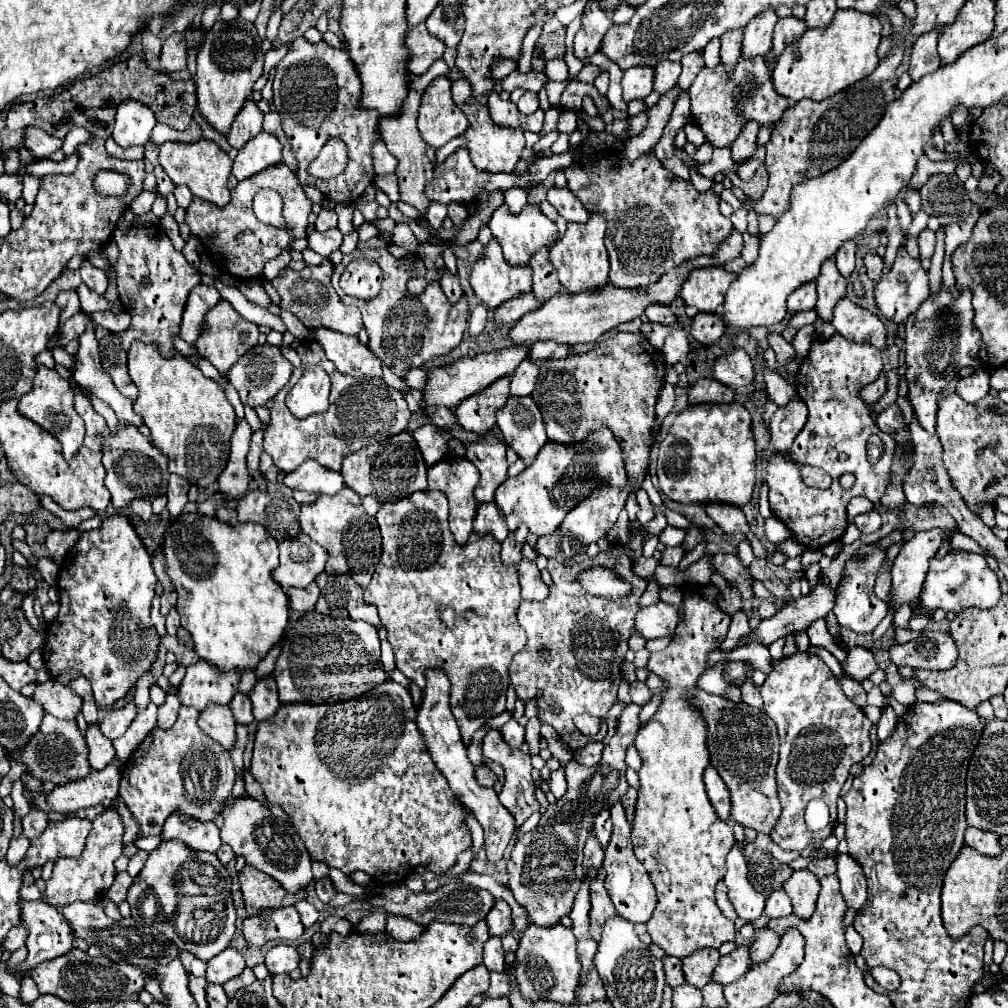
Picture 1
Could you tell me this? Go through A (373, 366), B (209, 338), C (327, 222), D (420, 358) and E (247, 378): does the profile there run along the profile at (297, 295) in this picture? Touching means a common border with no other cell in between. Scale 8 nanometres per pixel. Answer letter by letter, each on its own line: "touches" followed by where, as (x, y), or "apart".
A: touches (333, 329)
B: apart
C: apart
D: touches (350, 304)
E: apart

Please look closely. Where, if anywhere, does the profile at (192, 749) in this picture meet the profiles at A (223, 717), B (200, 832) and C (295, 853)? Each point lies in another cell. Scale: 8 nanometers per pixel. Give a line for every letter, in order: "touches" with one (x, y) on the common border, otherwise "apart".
A: touches (209, 735)
B: touches (186, 817)
C: touches (223, 807)

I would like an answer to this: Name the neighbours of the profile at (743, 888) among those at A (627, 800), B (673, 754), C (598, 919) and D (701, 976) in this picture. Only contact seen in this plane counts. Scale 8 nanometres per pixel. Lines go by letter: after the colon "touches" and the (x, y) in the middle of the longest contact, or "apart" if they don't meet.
A: apart
B: touches (725, 858)
C: apart
D: apart

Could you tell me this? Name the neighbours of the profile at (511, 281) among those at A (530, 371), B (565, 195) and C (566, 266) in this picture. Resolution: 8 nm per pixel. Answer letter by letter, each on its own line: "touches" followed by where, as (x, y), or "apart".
A: apart
B: apart
C: apart

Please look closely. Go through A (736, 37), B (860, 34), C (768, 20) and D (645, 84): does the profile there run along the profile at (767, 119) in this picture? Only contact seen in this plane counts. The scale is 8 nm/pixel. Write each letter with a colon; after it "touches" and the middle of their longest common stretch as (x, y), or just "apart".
A: touches (733, 67)
B: touches (778, 92)
C: touches (752, 57)
D: apart

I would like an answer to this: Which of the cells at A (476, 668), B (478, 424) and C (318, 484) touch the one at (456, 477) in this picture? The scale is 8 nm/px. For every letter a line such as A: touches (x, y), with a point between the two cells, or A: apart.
A: touches (448, 520)
B: apart
C: apart

